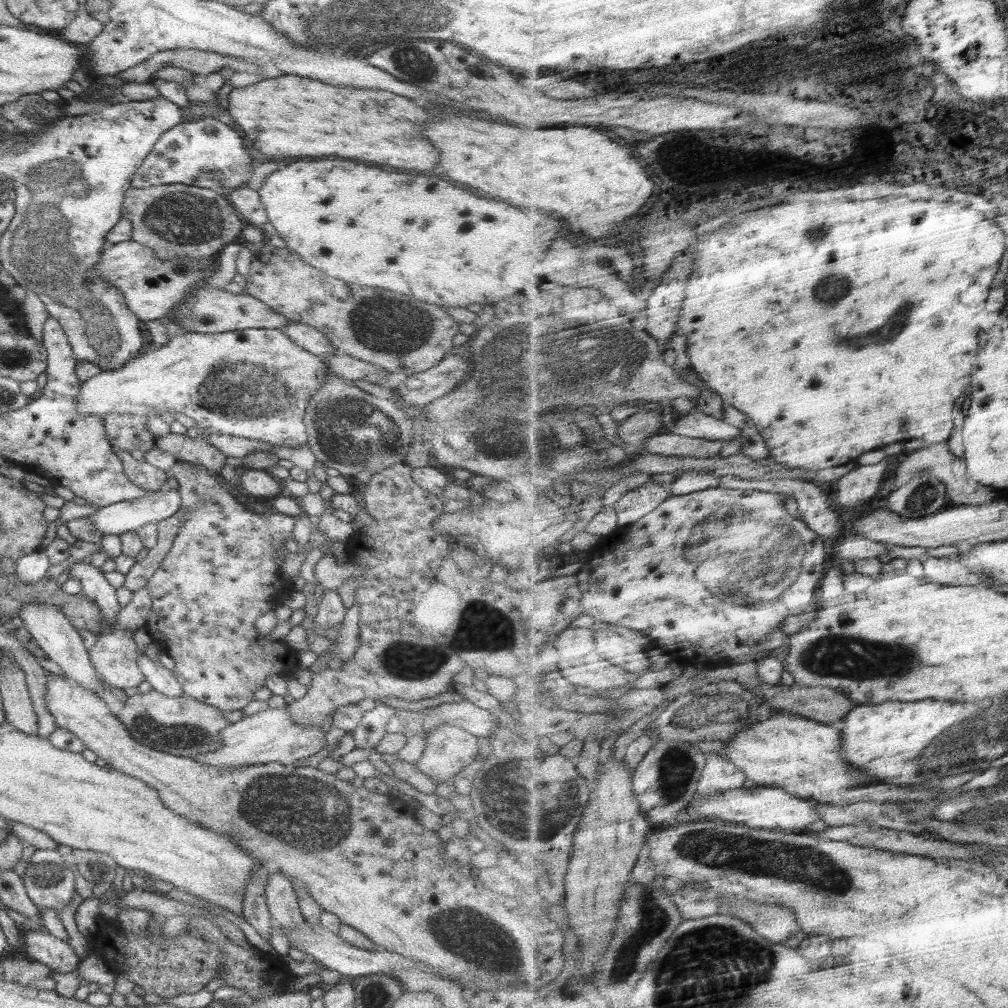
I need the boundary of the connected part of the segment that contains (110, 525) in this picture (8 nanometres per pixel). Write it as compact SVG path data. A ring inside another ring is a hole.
M169 485L164 492L158 491L152 496L100 507L88 518L102 536L120 536L124 532L136 532L139 528L156 525L170 518L180 510L181 505L180 494Z

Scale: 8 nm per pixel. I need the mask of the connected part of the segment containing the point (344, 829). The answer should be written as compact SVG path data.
M48 674L45 687L46 706L50 714L54 716L57 726L72 732L74 736L82 741L86 749L95 752L98 757L105 760L108 764L107 766L122 774L139 778L142 782L157 790L163 805L172 812L187 818L190 822L197 822L214 832L229 834L229 837L231 836L235 842L242 844L243 848L245 848L244 851L247 850L247 854L257 858L259 862L263 864L266 864L266 862L278 864L280 866L279 872L291 879L295 885L305 885L308 892L323 910L335 914L344 925L353 926L354 930L358 930L358 932L368 936L380 949L383 948L388 952L400 953L400 956L404 956L408 960L414 960L414 962L422 962L422 964L426 964L426 966L430 966L432 970L435 970L440 977L450 979L463 986L467 992L470 992L471 988L476 988L476 990L500 990L500 988L508 988L506 982L504 982L504 974L490 974L490 970L482 970L482 972L478 970L478 974L468 973L462 958L458 958L455 954L446 954L446 950L442 950L442 946L438 946L438 938L434 938L434 934L430 934L430 928L426 926L426 918L422 918L422 912L426 908L434 906L434 902L442 902L442 898L446 898L450 902L456 902L456 906L450 906L450 910L460 910L462 908L462 873L460 868L447 865L445 848L440 836L418 823L415 817L417 808L413 804L408 804L395 796L373 793L372 790L368 790L364 786L354 787L351 781L340 780L340 778L336 777L336 774L328 774L314 767L294 767L277 762L241 767L217 767L196 762L192 757L183 757L154 750L148 746L138 744L132 738L129 730L123 725L124 722L110 711L108 705L98 695L82 688L71 678L64 677L62 674Z

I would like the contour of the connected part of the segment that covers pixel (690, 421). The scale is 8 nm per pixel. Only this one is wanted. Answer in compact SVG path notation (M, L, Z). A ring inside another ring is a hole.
M694 409L690 414L680 416L673 431L669 432L694 438L730 440L740 436L742 429Z

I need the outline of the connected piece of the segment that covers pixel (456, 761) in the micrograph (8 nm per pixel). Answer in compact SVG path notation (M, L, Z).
M439 724L426 733L426 749L415 765L439 784L480 758L478 752L477 736L459 726Z

